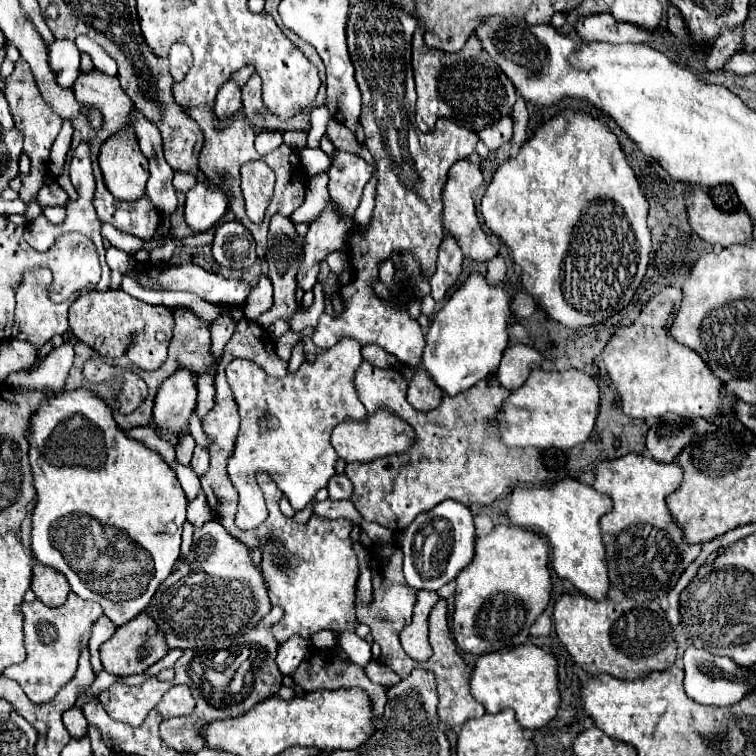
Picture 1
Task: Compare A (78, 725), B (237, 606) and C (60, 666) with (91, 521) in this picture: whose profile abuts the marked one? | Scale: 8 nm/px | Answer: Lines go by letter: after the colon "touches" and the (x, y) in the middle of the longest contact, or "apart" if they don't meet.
A: apart
B: touches (160, 585)
C: touches (88, 600)

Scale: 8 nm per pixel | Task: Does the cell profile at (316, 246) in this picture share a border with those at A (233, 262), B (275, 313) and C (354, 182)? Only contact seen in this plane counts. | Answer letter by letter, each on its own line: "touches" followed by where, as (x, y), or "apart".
A: apart
B: touches (301, 262)
C: touches (338, 210)

